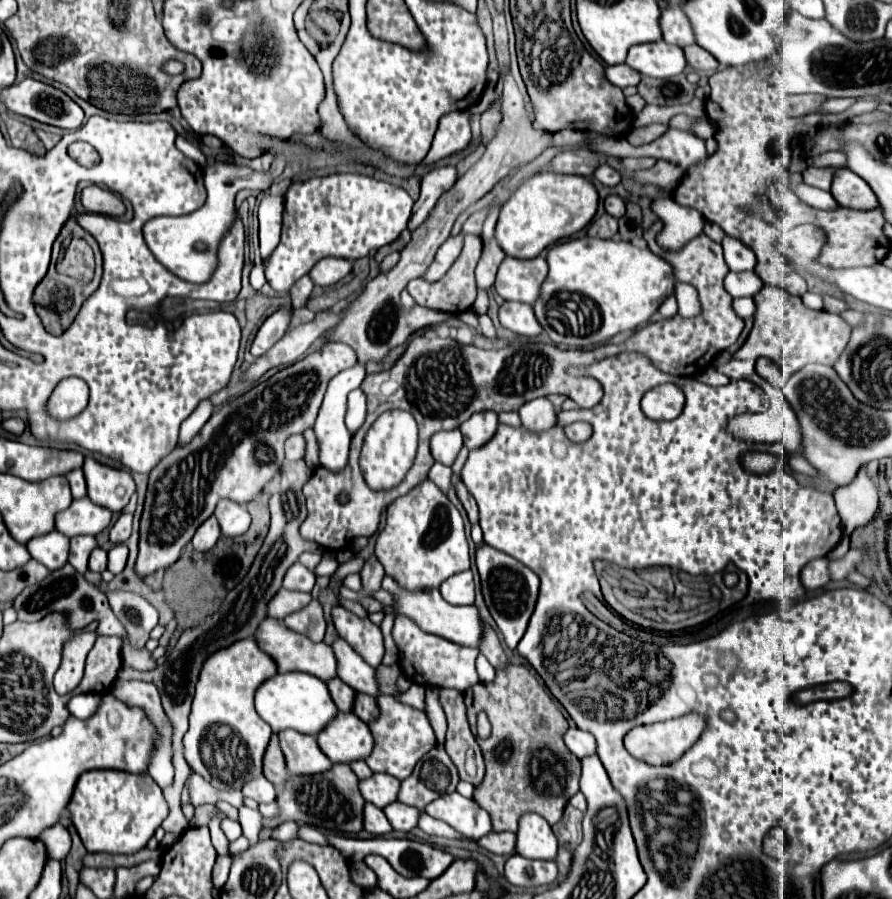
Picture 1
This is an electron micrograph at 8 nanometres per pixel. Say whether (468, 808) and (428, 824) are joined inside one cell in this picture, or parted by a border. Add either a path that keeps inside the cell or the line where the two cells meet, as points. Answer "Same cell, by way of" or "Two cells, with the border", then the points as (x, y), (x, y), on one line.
Two cells, with the border (424, 811), (434, 817), (434, 819), (439, 819), (445, 824), (451, 825), (457, 832), (465, 835), (467, 841)

